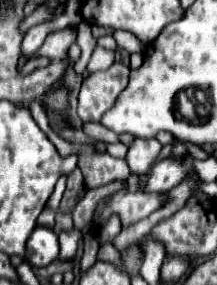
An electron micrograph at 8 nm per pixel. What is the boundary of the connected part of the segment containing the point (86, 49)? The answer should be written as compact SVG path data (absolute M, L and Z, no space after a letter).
M82 21L78 26L78 36L76 40L81 49L79 60L73 65L76 73L82 75L85 71L92 52L97 45L96 39L92 36L91 25Z

